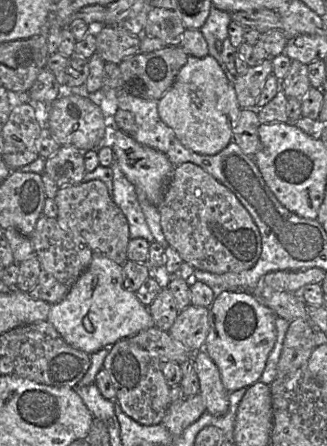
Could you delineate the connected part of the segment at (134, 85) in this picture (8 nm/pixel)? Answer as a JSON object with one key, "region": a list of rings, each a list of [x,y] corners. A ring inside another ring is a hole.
{"region":[[[166,45],[153,52],[128,57],[118,64],[122,76],[119,92],[158,101],[172,86],[187,59],[180,45]]]}

